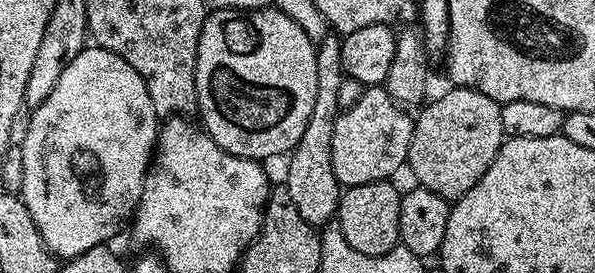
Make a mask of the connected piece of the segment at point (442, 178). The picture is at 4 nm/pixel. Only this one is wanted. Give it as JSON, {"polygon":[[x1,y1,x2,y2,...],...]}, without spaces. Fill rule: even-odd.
{"polygon":[[453,85,448,89,438,99,430,98,420,108,422,111,416,112,407,167,413,170,420,186,455,201,487,173,487,165,495,161,495,153,499,153,507,136,500,103,470,87]]}

